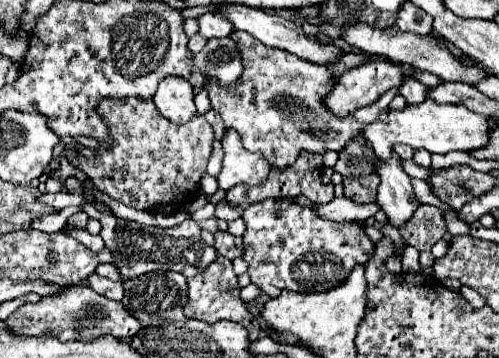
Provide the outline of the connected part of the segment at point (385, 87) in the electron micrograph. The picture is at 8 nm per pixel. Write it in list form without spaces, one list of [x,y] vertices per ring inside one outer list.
[[[371,57],[367,63],[345,71],[339,77],[339,83],[335,85],[335,89],[331,91],[331,95],[325,99],[325,105],[329,107],[329,111],[337,117],[345,117],[355,113],[359,107],[371,105],[373,101],[377,101],[385,91],[389,91],[391,87],[399,87],[399,83],[403,83],[405,77],[413,77],[415,69],[407,67],[407,65],[393,65],[381,57]]]

